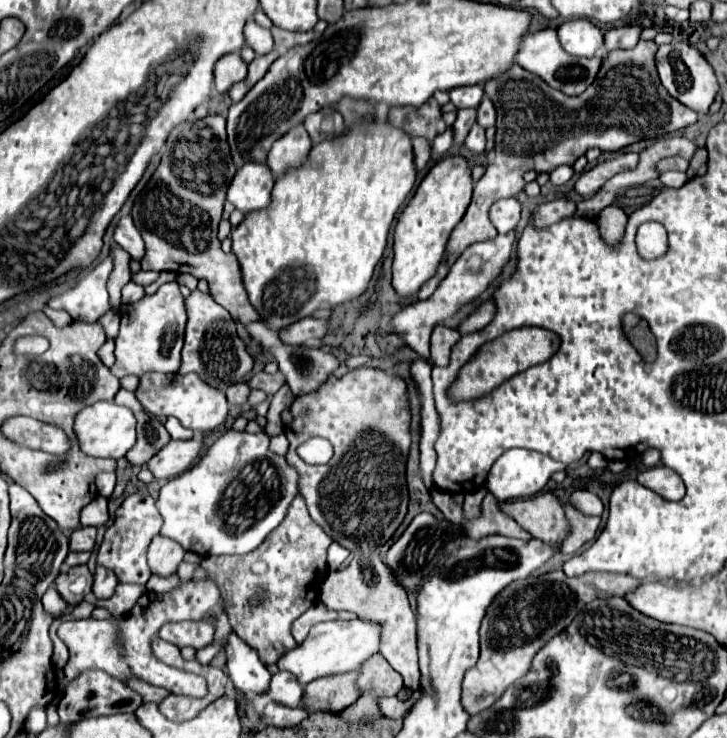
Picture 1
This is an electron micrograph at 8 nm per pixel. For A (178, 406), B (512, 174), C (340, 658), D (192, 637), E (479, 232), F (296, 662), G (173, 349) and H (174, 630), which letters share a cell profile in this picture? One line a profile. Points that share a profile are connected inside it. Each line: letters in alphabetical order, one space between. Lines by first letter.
A
B E
C F
D H
G

